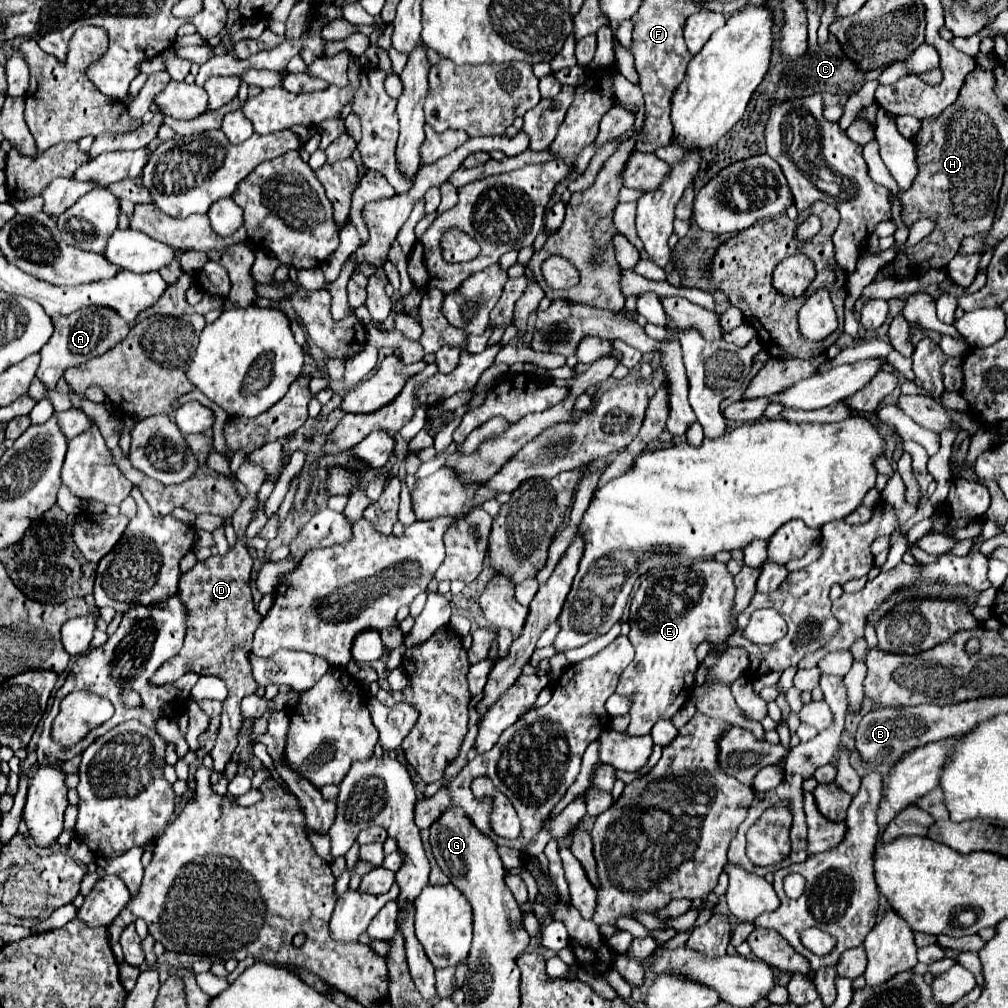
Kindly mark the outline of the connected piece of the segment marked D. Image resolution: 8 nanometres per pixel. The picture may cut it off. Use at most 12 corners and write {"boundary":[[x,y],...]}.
{"boundary":[[242,540],[180,576],[184,648],[154,684],[186,672],[226,682],[214,748],[232,760],[242,698],[258,690],[252,558]]}

